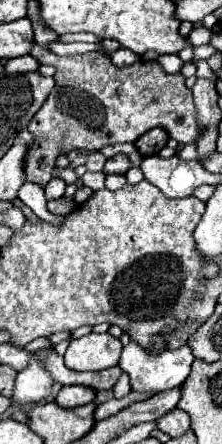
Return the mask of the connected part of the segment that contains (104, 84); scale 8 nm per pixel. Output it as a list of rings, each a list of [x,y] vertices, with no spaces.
[[[34,46],[30,50],[40,64],[52,64],[56,72],[56,86],[50,92],[44,106],[34,114],[28,124],[30,134],[34,136],[32,144],[28,146],[28,154],[24,160],[26,182],[34,182],[38,186],[46,186],[52,178],[52,158],[58,154],[68,154],[72,150],[100,150],[108,144],[116,142],[136,142],[150,128],[164,128],[170,138],[178,144],[196,144],[200,136],[200,126],[196,120],[196,108],[192,90],[186,88],[182,74],[166,74],[158,62],[140,60],[130,66],[114,66],[106,54],[90,52],[90,54],[76,54],[76,56],[56,56],[42,46]]]

